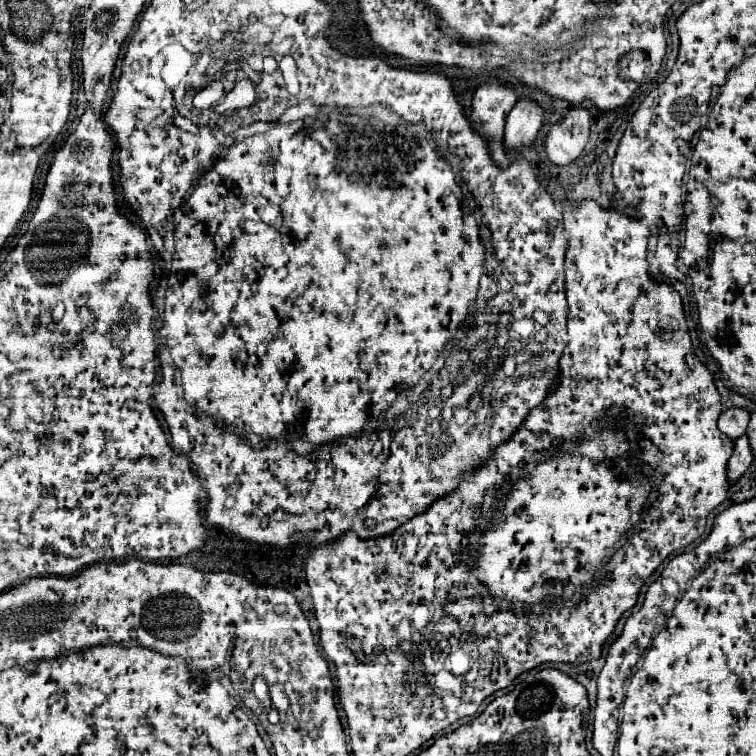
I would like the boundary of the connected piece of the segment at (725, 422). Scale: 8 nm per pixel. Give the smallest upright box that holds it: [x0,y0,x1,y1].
[718,408,750,440]

